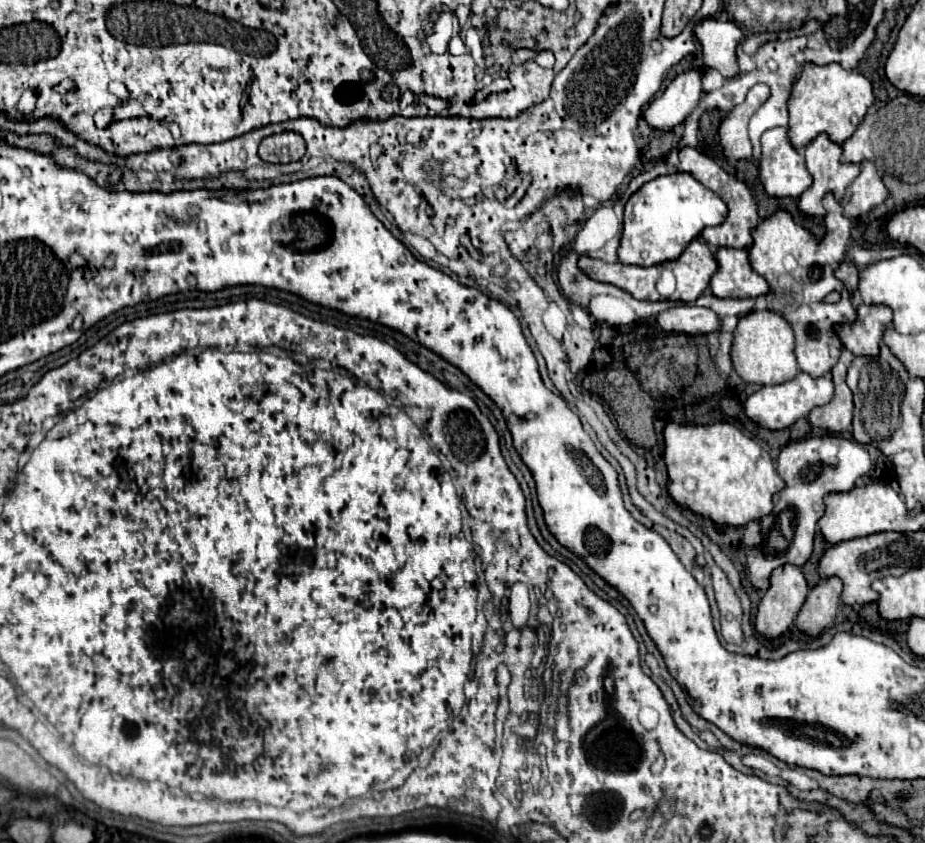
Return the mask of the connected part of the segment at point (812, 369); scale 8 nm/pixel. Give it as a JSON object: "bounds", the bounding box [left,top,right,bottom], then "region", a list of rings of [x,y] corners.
{"bounds":[795,331,841,377],"region":[[[797,331],[795,343],[799,369],[813,377],[823,377],[829,373],[841,355],[841,343],[835,331],[821,331],[821,339],[805,339],[805,335]]]}

